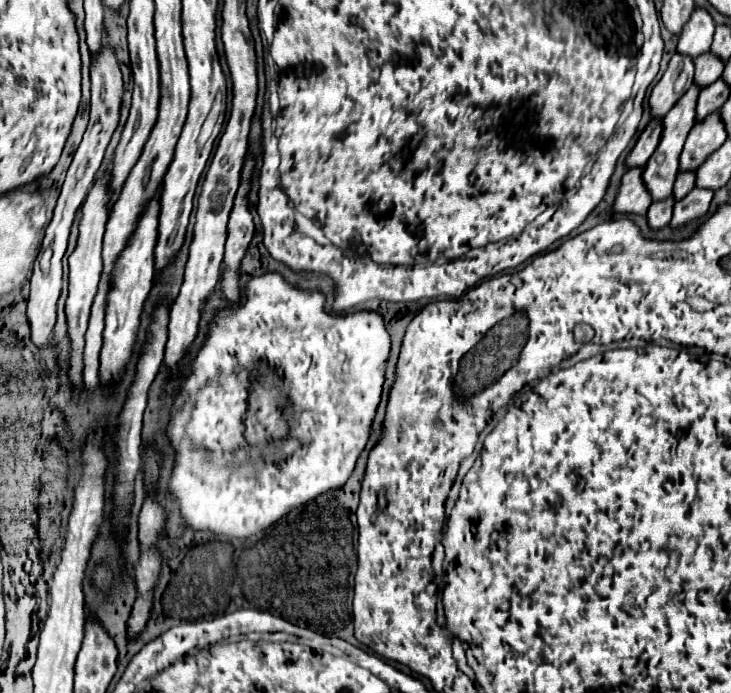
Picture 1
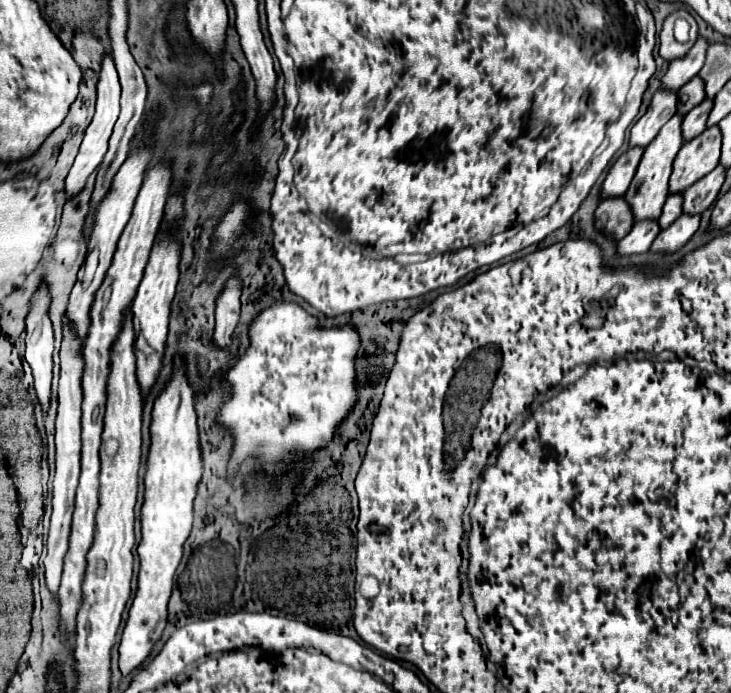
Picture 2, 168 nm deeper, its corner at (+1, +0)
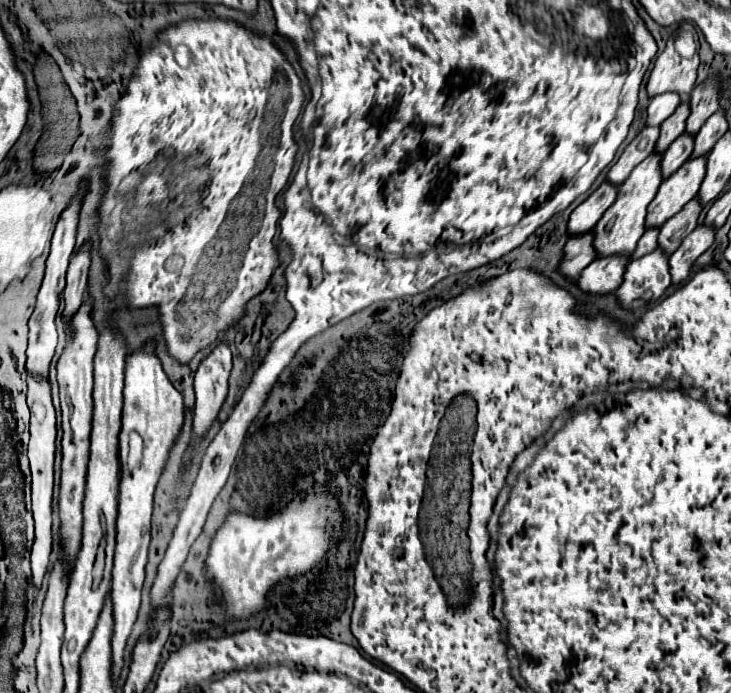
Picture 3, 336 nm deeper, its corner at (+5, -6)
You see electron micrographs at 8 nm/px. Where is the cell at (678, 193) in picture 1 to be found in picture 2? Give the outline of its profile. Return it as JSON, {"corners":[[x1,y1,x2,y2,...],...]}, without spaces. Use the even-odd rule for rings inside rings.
{"corners":[[669,193,667,203,663,207,663,215,659,217,661,229,669,227,681,213,683,213,683,195,681,193]]}

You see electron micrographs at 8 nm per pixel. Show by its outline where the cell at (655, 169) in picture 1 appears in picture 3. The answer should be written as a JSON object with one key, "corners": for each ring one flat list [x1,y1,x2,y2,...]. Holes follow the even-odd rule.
{"corners":[[651,153,645,161,641,161,629,179,619,185,617,189,617,199,615,203,603,213,603,217,597,221,593,227,593,249,597,257,609,257,609,255,631,255,635,251,635,245,639,237,645,233,645,215,647,215,647,205,655,197,659,185,661,185,661,167,659,167,661,155]]}

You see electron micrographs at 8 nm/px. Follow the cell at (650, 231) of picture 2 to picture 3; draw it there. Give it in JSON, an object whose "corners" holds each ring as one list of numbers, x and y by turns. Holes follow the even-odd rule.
{"corners":[[619,255,595,259,589,267,583,269,581,279,577,281,579,289,589,295,613,293,623,281,627,261,629,261,627,257,619,257]]}

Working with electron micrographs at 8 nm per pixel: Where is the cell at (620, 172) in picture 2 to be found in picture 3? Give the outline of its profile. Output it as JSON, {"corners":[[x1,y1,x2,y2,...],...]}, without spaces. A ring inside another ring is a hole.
{"corners":[[603,183,595,193,591,193,589,199,585,199,581,205,577,205,567,221,567,231,571,237,583,235,593,229,593,225,601,219,601,215,607,211,607,207,615,201,617,187,611,183]]}

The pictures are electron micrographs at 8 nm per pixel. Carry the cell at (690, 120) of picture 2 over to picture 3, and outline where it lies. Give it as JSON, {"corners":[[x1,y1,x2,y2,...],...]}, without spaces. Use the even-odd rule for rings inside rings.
{"corners":[[683,133,677,141,671,143,667,153,663,153,663,157,661,157,661,177,663,179,671,177,689,159,691,151,693,151,693,137]]}

